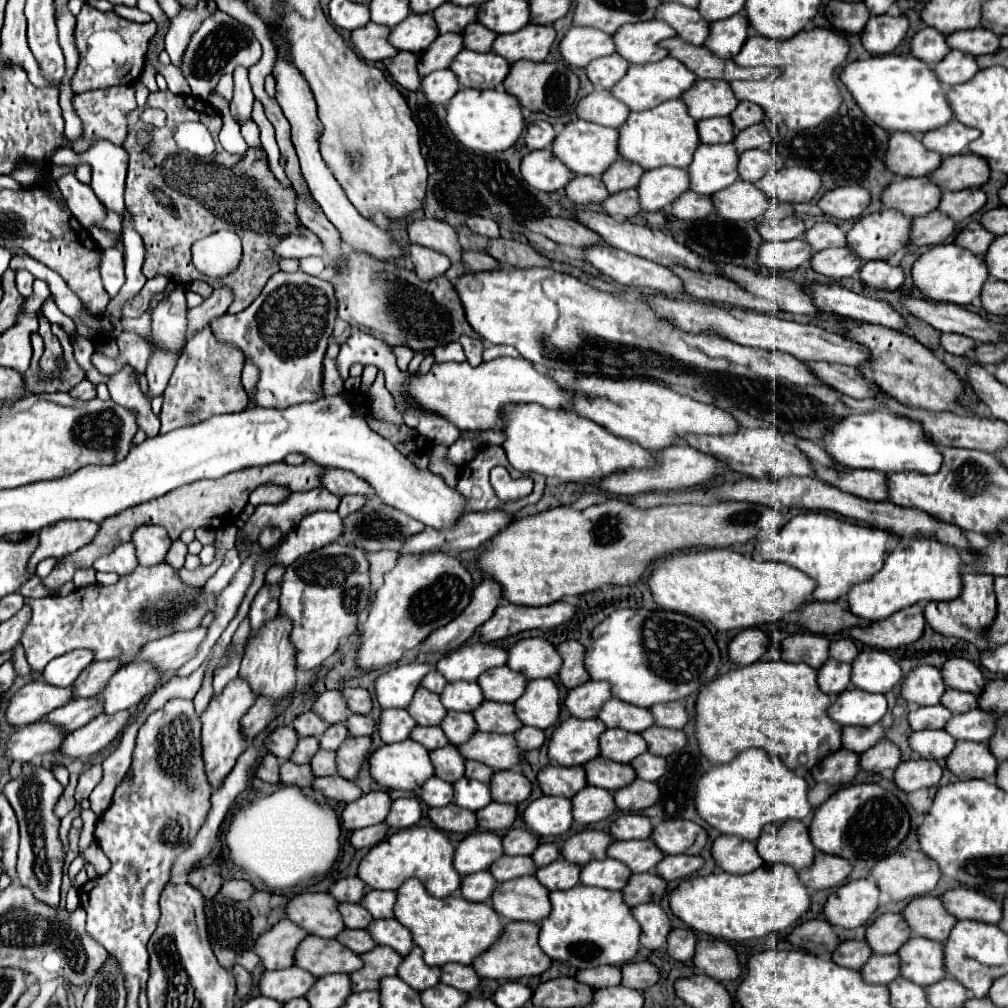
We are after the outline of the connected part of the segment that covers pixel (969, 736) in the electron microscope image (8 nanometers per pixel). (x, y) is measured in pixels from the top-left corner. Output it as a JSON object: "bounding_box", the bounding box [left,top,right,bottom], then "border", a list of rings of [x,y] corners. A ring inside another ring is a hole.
{"bounding_box":[946,708,994,742],"border":[[[976,708],[966,714],[956,714],[946,724],[946,732],[954,736],[954,740],[972,740],[972,742],[988,742],[994,734],[994,716]]]}

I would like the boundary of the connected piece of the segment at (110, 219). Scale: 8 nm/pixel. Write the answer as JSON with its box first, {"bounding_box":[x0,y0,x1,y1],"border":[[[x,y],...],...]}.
{"bounding_box":[98,210,122,252],"border":[[[106,210],[106,220],[102,220],[102,224],[98,224],[98,228],[108,228],[108,232],[114,232],[114,236],[118,236],[118,244],[116,244],[116,248],[122,252],[120,222],[122,222],[122,218],[120,218],[116,212],[110,212],[110,210]]]}

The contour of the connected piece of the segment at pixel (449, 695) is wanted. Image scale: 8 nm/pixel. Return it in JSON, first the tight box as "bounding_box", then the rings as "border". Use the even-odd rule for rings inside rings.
{"bounding_box":[440,682,484,712],"border":[[[450,682],[440,694],[440,700],[446,710],[458,710],[458,712],[472,712],[482,704],[484,696],[476,682]]]}

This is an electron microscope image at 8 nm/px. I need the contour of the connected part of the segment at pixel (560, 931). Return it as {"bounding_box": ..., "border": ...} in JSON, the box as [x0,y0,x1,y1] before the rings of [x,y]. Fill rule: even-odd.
{"bounding_box":[540,884,642,970],"border":[[[576,884],[570,890],[552,890],[550,904],[550,916],[540,922],[540,948],[552,960],[568,962],[582,970],[602,964],[622,966],[636,956],[642,930],[630,916],[630,906],[624,904],[622,892]]]}

